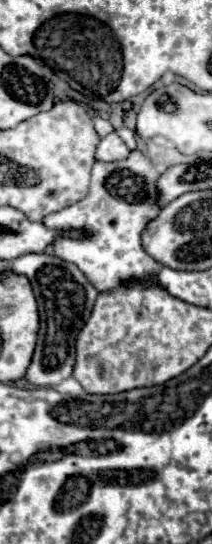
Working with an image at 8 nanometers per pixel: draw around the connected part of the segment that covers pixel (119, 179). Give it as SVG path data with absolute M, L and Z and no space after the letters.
M137 149L131 151L129 157L123 161L95 161L91 169L91 189L87 197L43 219L43 225L49 229L77 227L85 233L83 239L71 239L63 235L55 239L55 255L63 261L75 263L87 275L87 279L91 279L97 291L109 291L127 281L155 281L163 265L145 253L141 245L141 233L147 223L153 221L161 211L161 207L157 205L157 179L159 171L149 161L149 157Z

